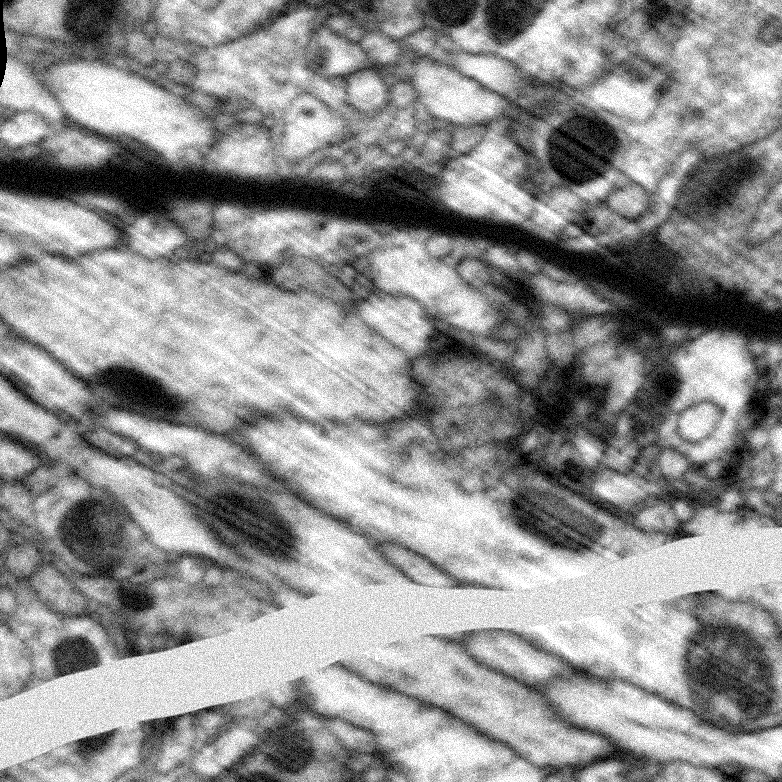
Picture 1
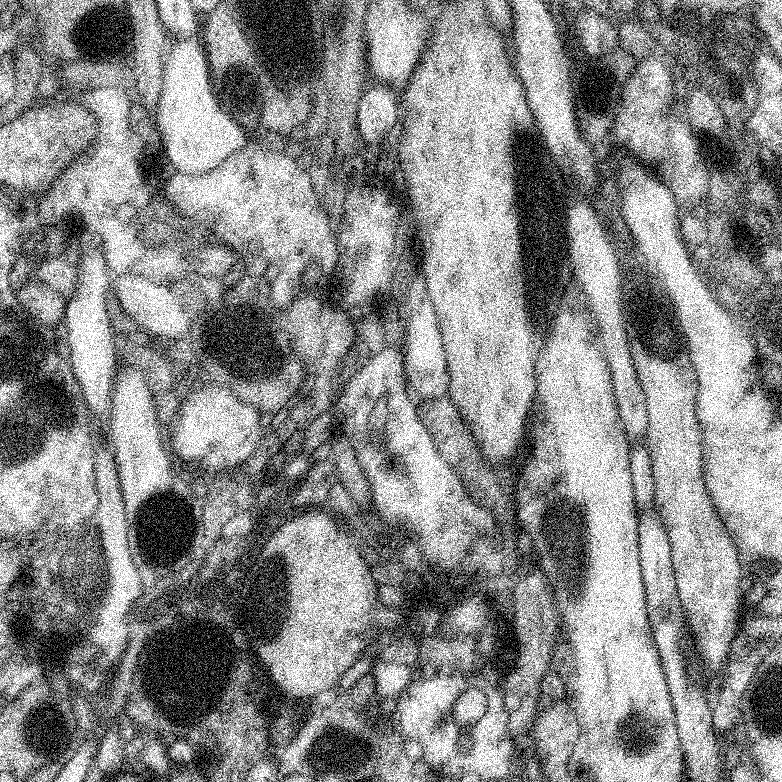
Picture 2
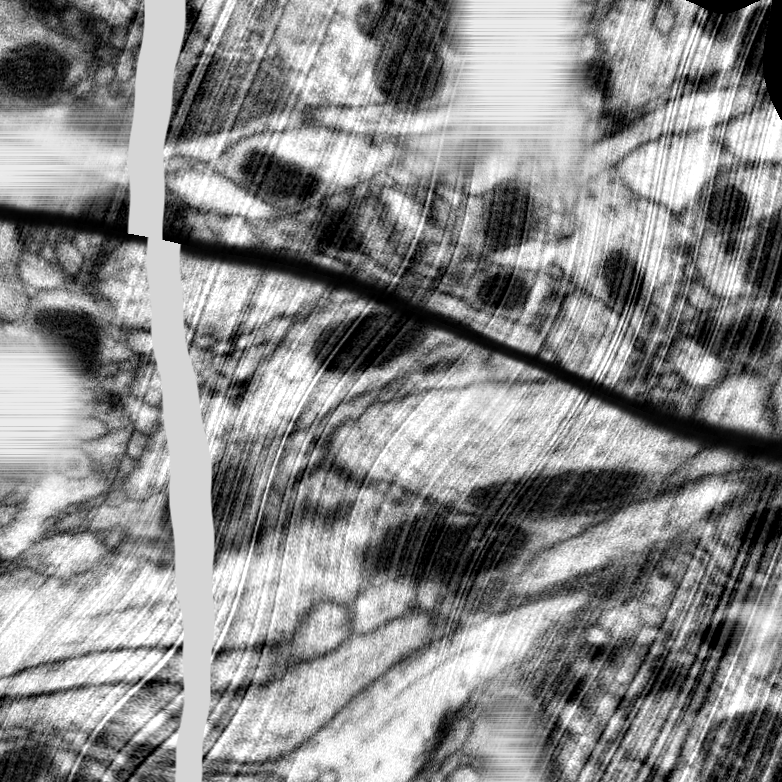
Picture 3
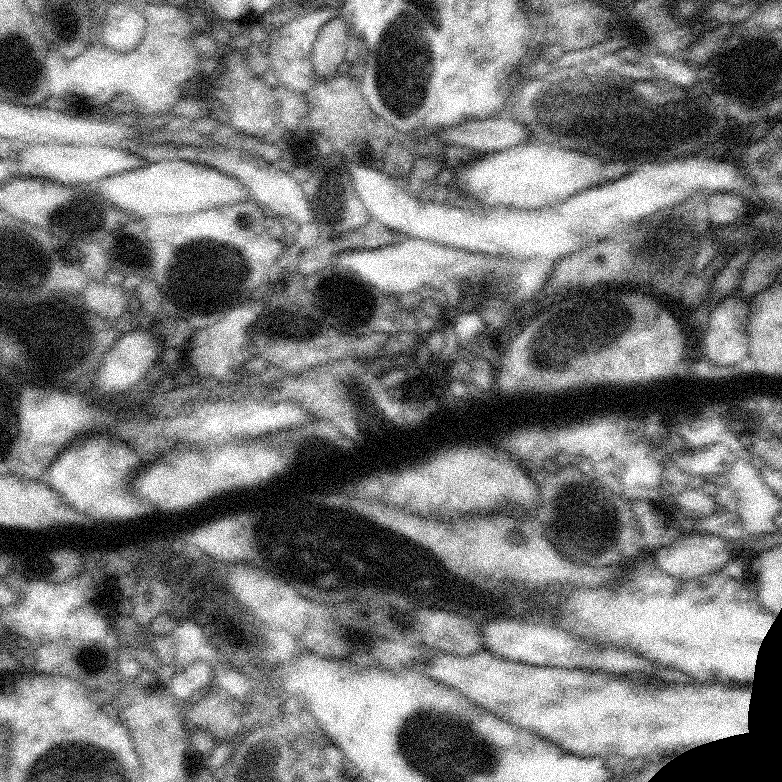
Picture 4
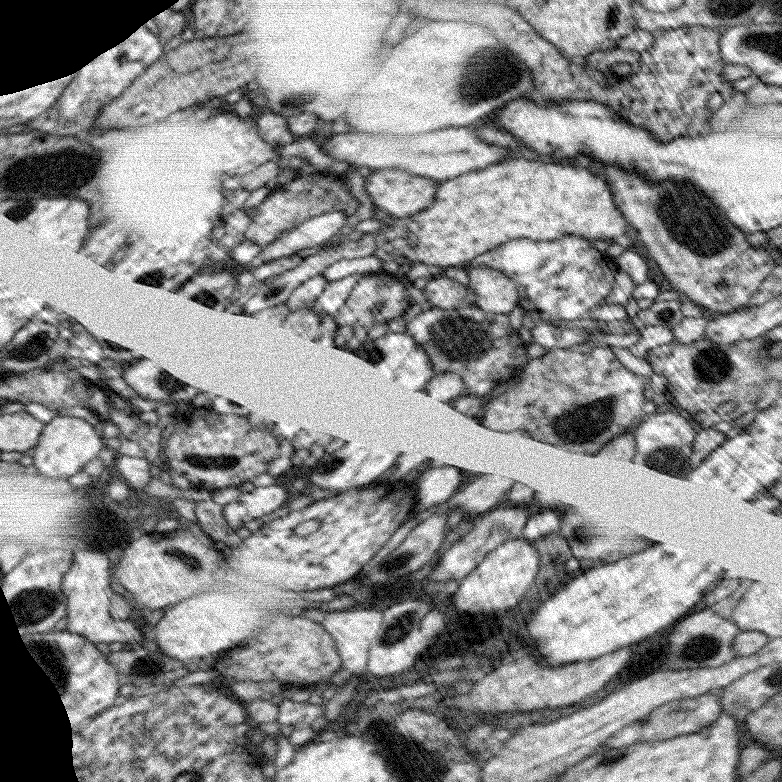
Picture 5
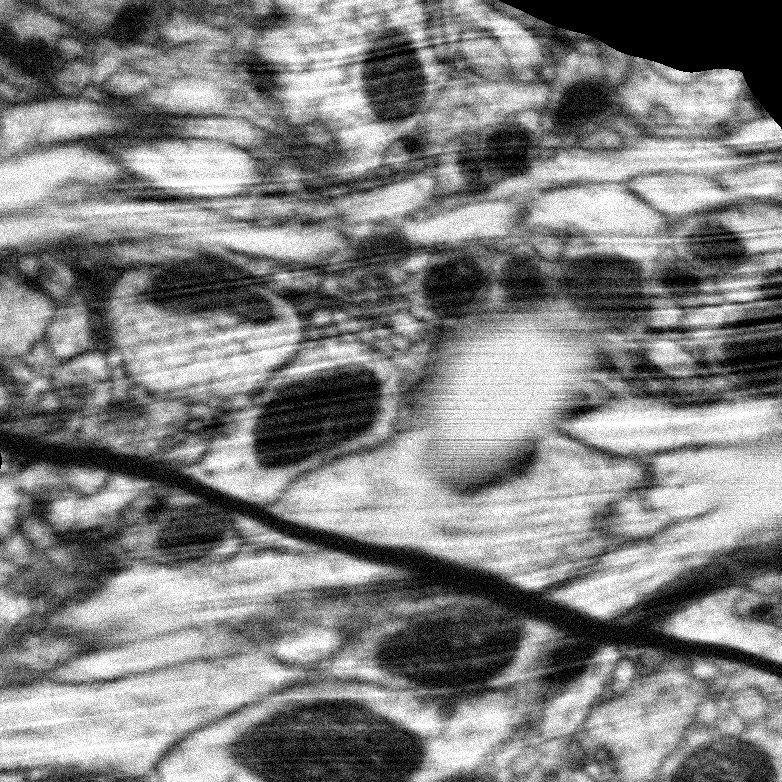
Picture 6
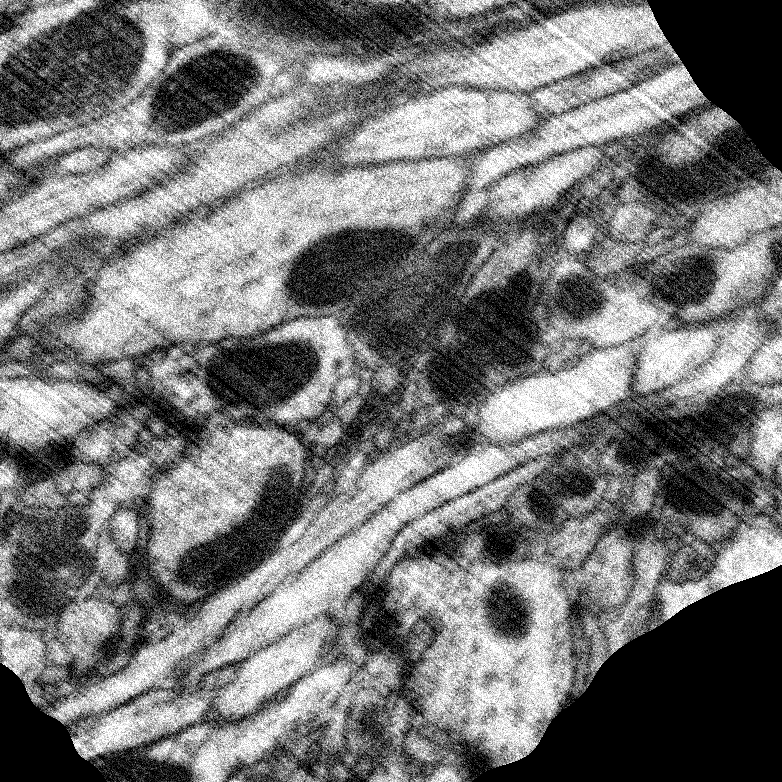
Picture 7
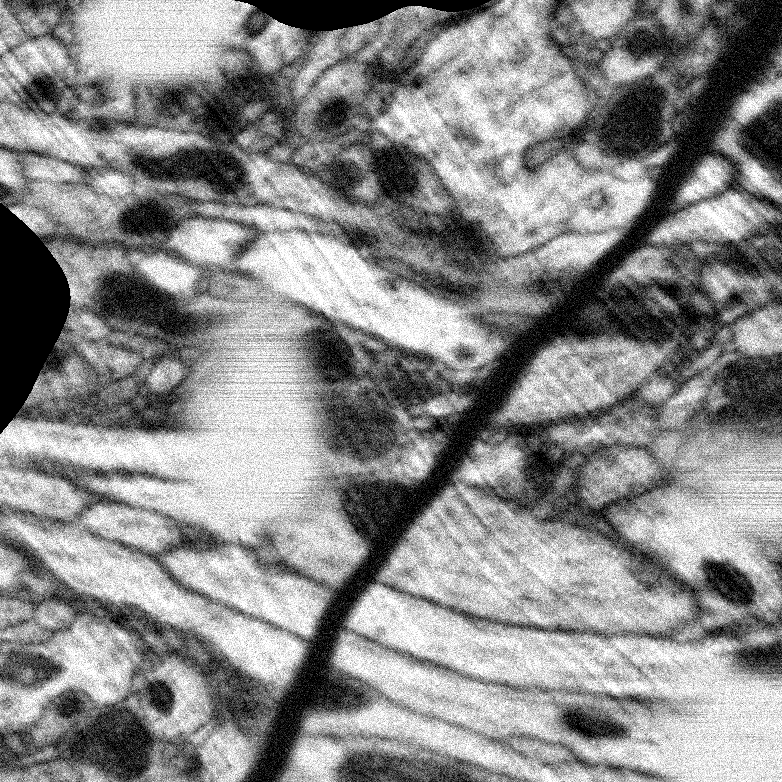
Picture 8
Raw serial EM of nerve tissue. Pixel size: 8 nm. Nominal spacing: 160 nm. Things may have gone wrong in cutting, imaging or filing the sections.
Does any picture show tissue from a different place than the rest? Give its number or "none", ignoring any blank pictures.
5

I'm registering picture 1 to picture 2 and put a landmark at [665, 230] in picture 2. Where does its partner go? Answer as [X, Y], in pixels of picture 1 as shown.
[190, 542]

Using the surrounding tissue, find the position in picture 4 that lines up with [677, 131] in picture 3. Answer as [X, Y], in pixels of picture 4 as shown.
[130, 149]

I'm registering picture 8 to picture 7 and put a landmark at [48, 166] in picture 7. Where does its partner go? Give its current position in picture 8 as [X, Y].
[548, 756]

